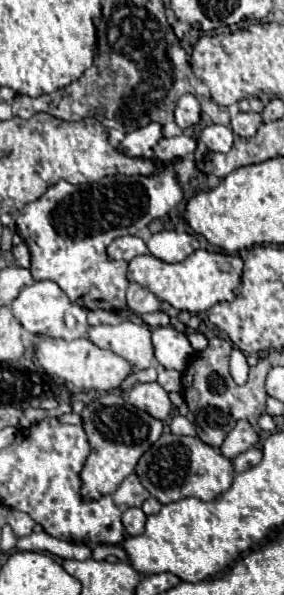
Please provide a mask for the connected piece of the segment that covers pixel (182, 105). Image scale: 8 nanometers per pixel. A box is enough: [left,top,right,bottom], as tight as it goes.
[175,94,201,130]

